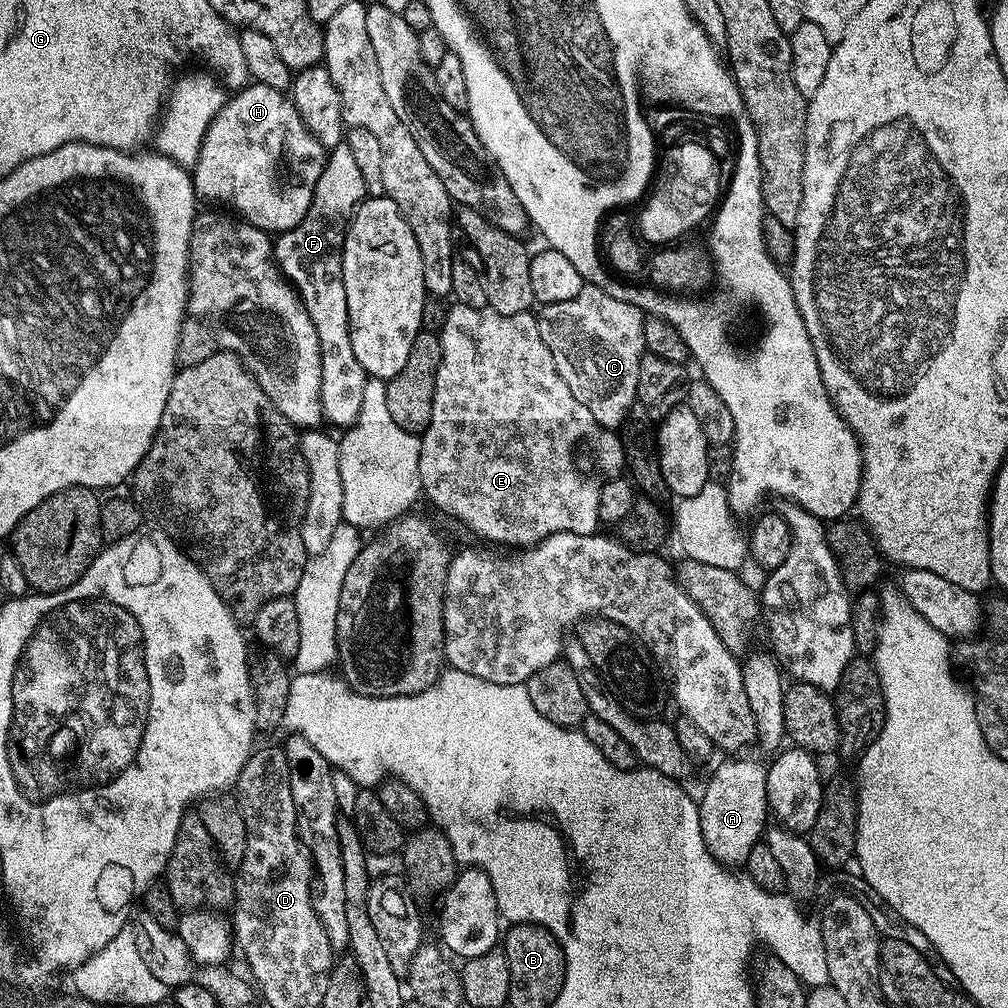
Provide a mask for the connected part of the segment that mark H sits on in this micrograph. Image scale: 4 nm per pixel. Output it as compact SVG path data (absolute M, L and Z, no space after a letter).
M252 82L247 88L241 88L225 99L222 110L218 110L206 130L206 138L202 138L202 150L190 175L201 201L221 200L229 204L224 206L248 223L269 234L279 234L298 226L306 210L310 210L314 186L318 186L325 159L325 148L320 145L318 138L310 134L310 130L306 130L291 99L279 88Z

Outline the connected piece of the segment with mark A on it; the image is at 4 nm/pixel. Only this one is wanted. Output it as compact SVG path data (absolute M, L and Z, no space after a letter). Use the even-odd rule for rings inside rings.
M724 758L724 761L712 772L704 793L698 796L700 810L700 825L702 826L702 838L705 846L710 850L712 857L731 870L739 869L747 865L750 858L750 850L754 850L756 844L761 843L766 832L766 825L770 820L770 809L766 798L766 774L767 767L756 760L736 760L740 758Z

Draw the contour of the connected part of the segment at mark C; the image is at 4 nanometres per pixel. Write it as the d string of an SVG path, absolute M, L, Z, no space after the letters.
M585 283L582 290L570 302L545 304L535 313L538 322L538 334L542 334L542 342L554 354L554 366L558 366L558 374L562 374L562 382L570 386L570 394L594 414L596 421L603 428L619 429L627 417L633 404L637 403L638 366L646 351L644 347L644 321L646 314L638 306L630 302L622 302L622 298L614 298L606 294L598 286Z

